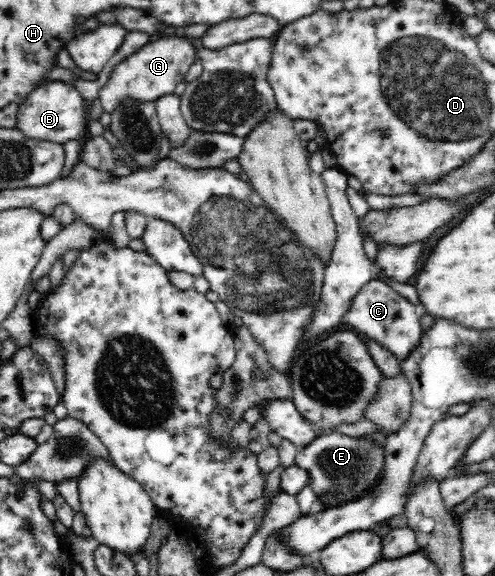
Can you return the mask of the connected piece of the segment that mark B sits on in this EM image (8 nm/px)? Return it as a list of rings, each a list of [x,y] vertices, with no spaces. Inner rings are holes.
[[[47,80],[37,86],[25,102],[19,104],[17,127],[25,136],[38,141],[57,142],[62,145],[69,140],[77,140],[87,132],[87,112],[85,101],[72,83]]]

